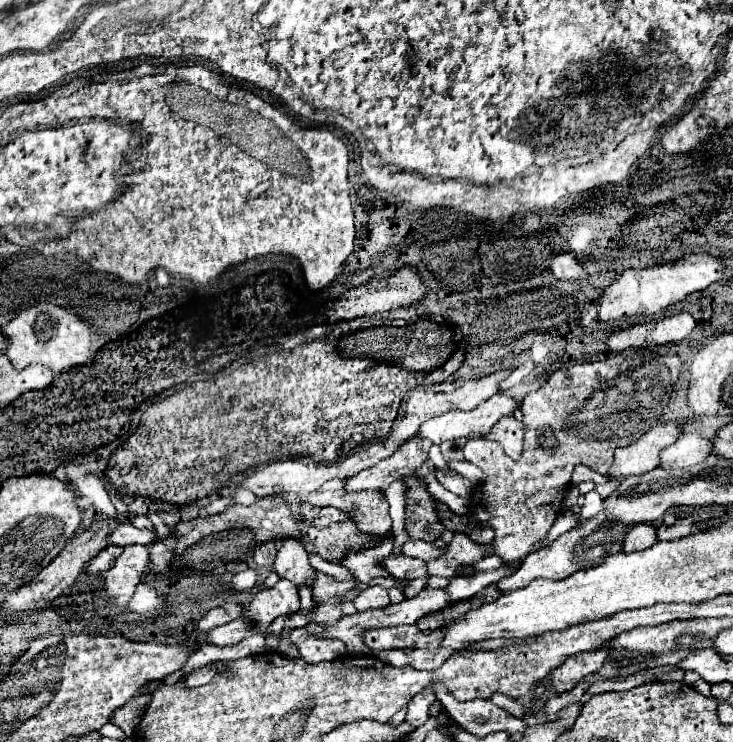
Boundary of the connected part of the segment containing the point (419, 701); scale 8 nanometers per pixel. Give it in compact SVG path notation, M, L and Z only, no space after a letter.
M424 690L420 694L416 694L410 704L408 704L408 714L406 714L406 722L410 722L412 726L422 726L428 720L428 706L436 700L436 694L432 690Z

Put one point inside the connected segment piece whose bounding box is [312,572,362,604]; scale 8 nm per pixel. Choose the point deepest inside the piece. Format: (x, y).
(325, 587)

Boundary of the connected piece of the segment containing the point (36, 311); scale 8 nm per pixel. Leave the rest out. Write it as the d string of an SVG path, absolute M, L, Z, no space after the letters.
M40 302L22 310L14 320L4 326L2 334L8 336L6 356L18 370L30 364L46 364L60 372L66 368L72 370L76 366L84 366L90 360L92 336L88 324L82 322L76 314L52 302Z

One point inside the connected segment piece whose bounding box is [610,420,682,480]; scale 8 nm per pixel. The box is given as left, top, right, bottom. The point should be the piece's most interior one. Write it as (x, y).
(642, 456)

